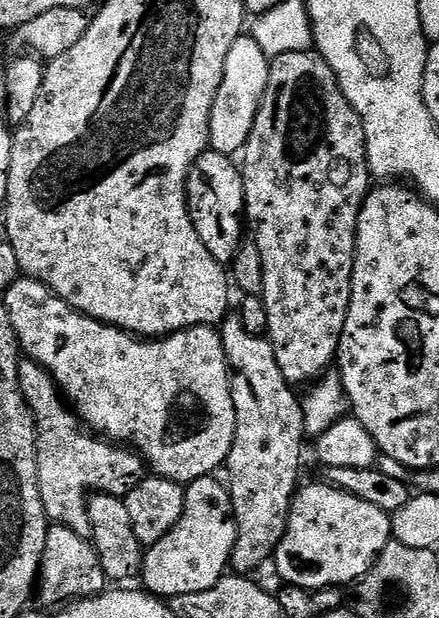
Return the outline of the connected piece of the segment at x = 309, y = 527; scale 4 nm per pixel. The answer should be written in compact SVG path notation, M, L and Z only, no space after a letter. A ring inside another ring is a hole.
M321 483L297 488L288 526L274 554L276 573L284 585L303 589L351 586L371 570L392 540L392 518L382 507Z

